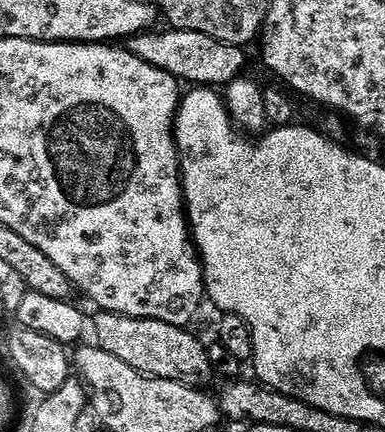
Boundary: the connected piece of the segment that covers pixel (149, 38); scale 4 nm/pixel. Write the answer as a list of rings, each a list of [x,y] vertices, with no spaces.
[[[169,27],[166,30],[166,33],[157,33],[158,31],[136,33],[134,37],[128,38],[127,48],[129,52],[134,53],[136,57],[143,59],[144,62],[151,63],[153,67],[159,67],[163,71],[167,71],[171,76],[177,78],[178,82],[190,81],[188,84],[193,87],[224,87],[246,72],[246,50],[242,46],[228,45],[222,41],[211,39],[211,35],[203,35],[186,29]]]

